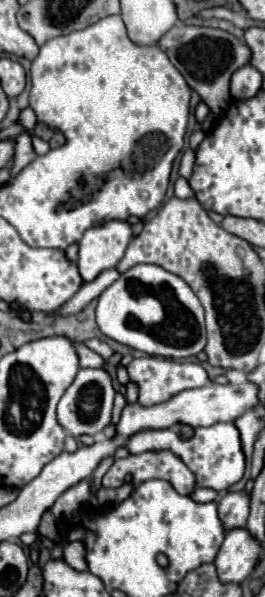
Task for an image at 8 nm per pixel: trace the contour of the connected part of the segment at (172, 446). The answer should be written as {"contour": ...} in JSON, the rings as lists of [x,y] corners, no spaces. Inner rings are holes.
{"contour":[[[230,422],[214,424],[208,428],[196,428],[190,438],[184,438],[174,428],[168,428],[162,432],[138,432],[138,436],[130,438],[130,444],[126,444],[126,448],[130,450],[130,454],[170,450],[194,472],[196,486],[212,488],[218,492],[230,488],[244,476],[244,456],[242,456],[242,448],[238,444],[238,430]]]}

